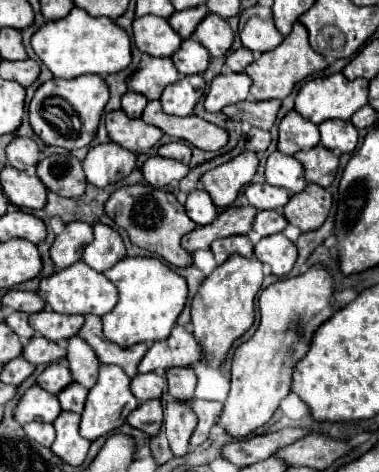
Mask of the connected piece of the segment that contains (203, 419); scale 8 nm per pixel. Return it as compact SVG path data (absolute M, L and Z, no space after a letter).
M194 400L194 412L198 416L198 426L196 426L196 430L194 430L192 438L190 438L190 448L188 450L200 446L208 438L212 426L220 418L222 404L220 402L210 402L210 400Z

